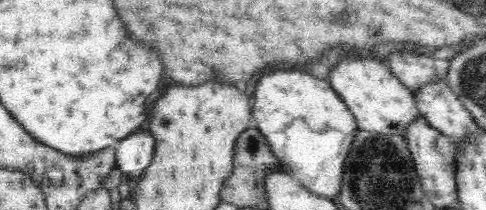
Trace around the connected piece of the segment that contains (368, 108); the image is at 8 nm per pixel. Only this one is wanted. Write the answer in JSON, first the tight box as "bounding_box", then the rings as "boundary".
{"bounding_box":[328,57,420,136],"boundary":[[[342,57],[330,71],[328,81],[354,115],[359,129],[402,136],[406,128],[420,116],[414,91],[399,81],[388,63],[378,63],[376,59]]]}

